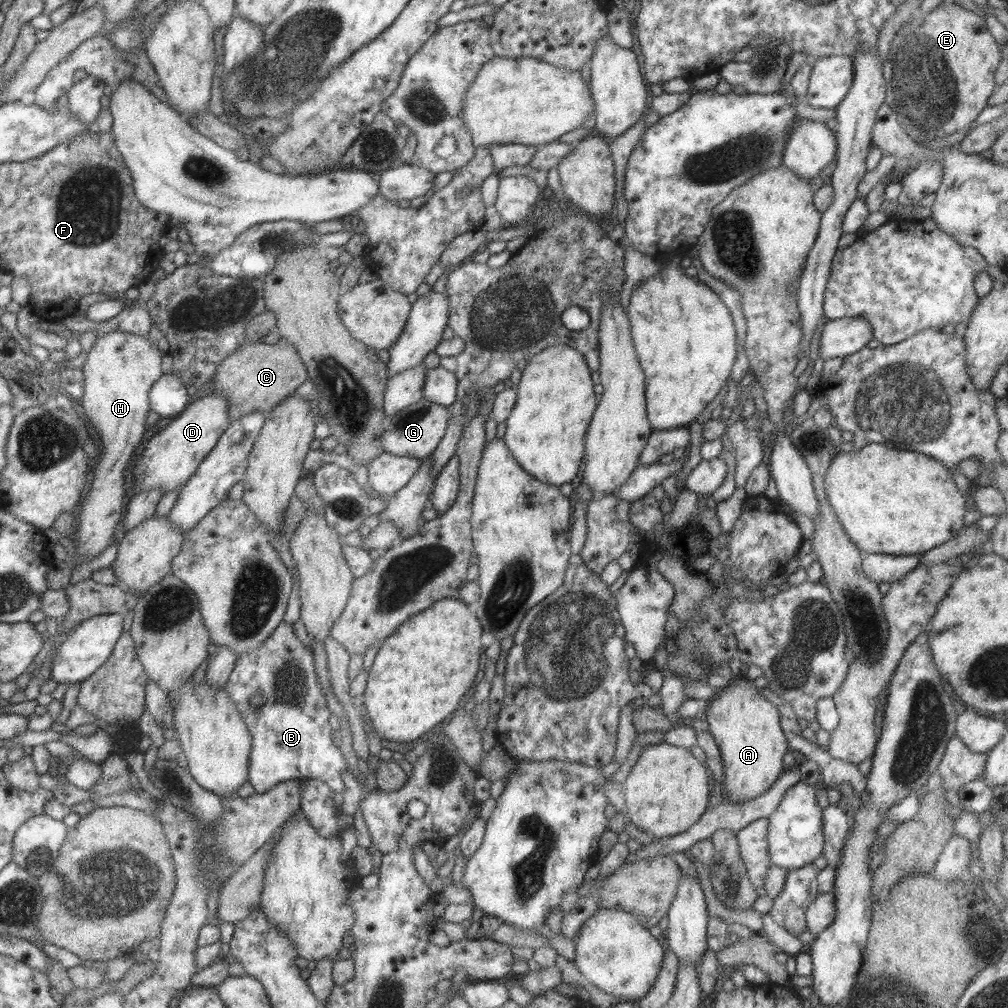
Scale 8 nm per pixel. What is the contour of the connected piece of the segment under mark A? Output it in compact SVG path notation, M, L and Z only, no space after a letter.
M740 677L708 700L705 707L708 731L717 743L723 767L724 802L738 803L765 792L784 771L783 754L788 750L779 711L760 695L751 680Z

